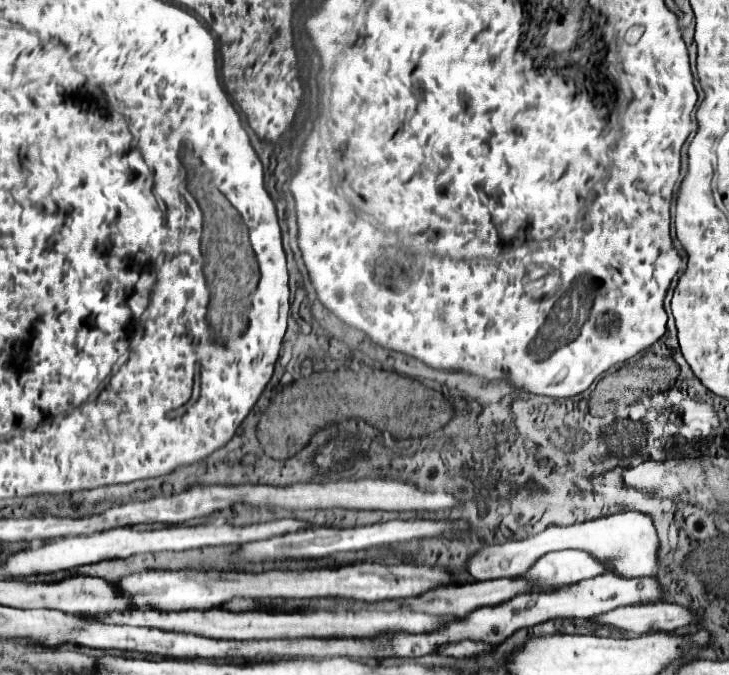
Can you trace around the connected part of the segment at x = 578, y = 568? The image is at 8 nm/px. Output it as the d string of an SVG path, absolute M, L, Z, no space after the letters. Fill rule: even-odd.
M555 551L543 555L525 575L547 585L569 585L605 573L611 573L611 567L587 551Z

